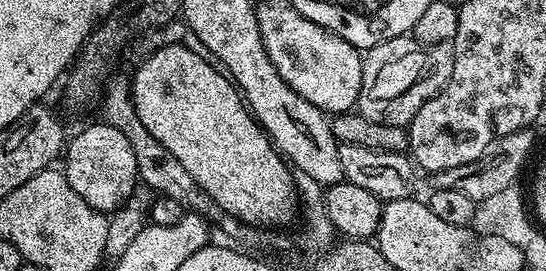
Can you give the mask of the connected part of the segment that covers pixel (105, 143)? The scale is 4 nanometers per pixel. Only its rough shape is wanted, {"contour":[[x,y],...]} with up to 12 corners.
{"contour":[[97,121],[67,141],[64,173],[92,208],[115,212],[139,185],[136,152]]}

